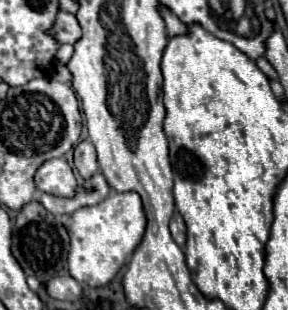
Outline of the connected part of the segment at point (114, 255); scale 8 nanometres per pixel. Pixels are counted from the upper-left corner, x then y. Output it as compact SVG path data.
M112 191L98 205L82 207L72 215L62 215L60 223L66 227L70 235L70 253L68 253L70 275L76 281L86 283L90 287L106 287L142 241L146 229L146 215L142 199L136 191L126 193Z

